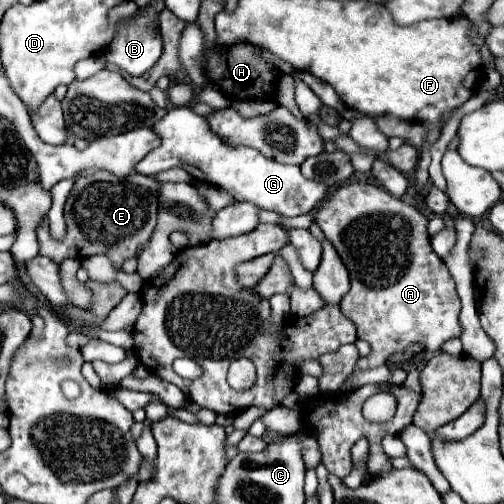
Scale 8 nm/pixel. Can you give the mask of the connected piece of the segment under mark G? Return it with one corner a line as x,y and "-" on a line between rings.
172,108
154,126
154,132
160,136
162,144
136,164
134,170
140,174
152,176
174,166
182,166
188,172
194,172
194,168
198,168
204,172
204,182
224,188
226,192
230,192
230,196
234,196
234,200
252,202
258,208
266,208
284,216
308,214
326,196
328,188
320,182
304,178
300,166
286,166
270,160
256,148
226,144
218,134
210,130
208,120
194,114
192,108

